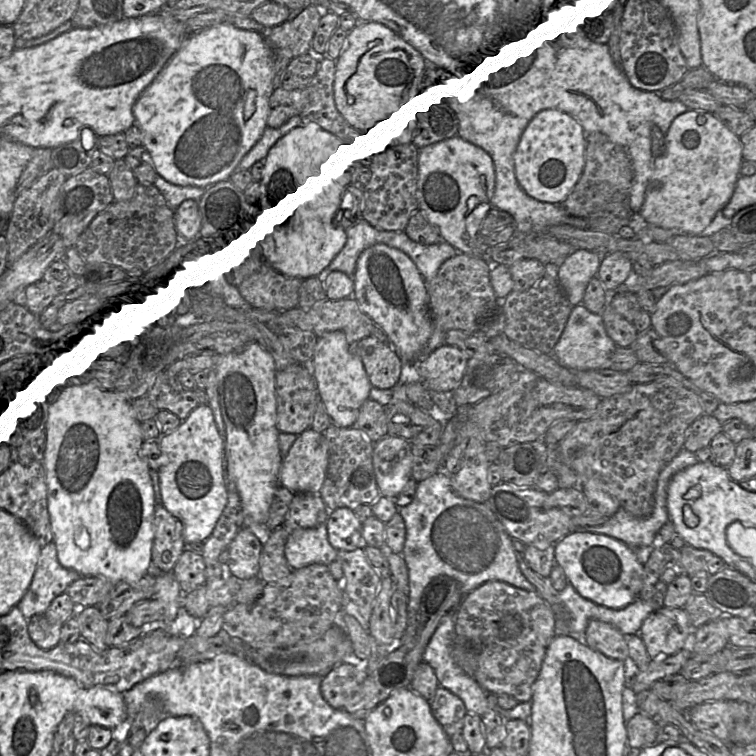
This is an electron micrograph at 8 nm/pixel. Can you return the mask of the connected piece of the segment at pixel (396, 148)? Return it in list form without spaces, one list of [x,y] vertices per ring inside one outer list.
[[[414,142],[392,145],[374,152],[372,176],[365,185],[362,218],[384,231],[404,231],[411,216],[419,209],[417,198],[419,148]]]

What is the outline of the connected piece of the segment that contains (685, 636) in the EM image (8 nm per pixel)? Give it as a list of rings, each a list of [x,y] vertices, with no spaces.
[[[661,607],[643,622],[639,635],[651,659],[673,655],[690,646],[690,619],[683,608]]]

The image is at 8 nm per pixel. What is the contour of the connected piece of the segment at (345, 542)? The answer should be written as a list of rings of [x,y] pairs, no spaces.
[[[341,507],[329,511],[328,540],[337,551],[351,551],[362,545],[362,523],[354,510]]]

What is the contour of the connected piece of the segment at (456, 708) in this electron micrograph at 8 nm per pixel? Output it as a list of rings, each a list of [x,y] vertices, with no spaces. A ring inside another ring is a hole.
[[[439,686],[429,703],[432,715],[449,738],[462,733],[464,717],[468,712],[456,695]]]

